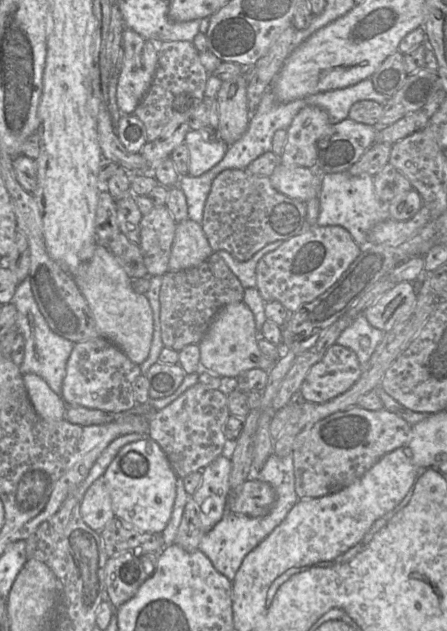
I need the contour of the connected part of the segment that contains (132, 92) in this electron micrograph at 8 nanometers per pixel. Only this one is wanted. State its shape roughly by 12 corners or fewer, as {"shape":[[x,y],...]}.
{"shape":[[125,27],[116,98],[133,114],[152,83],[157,43]]}

